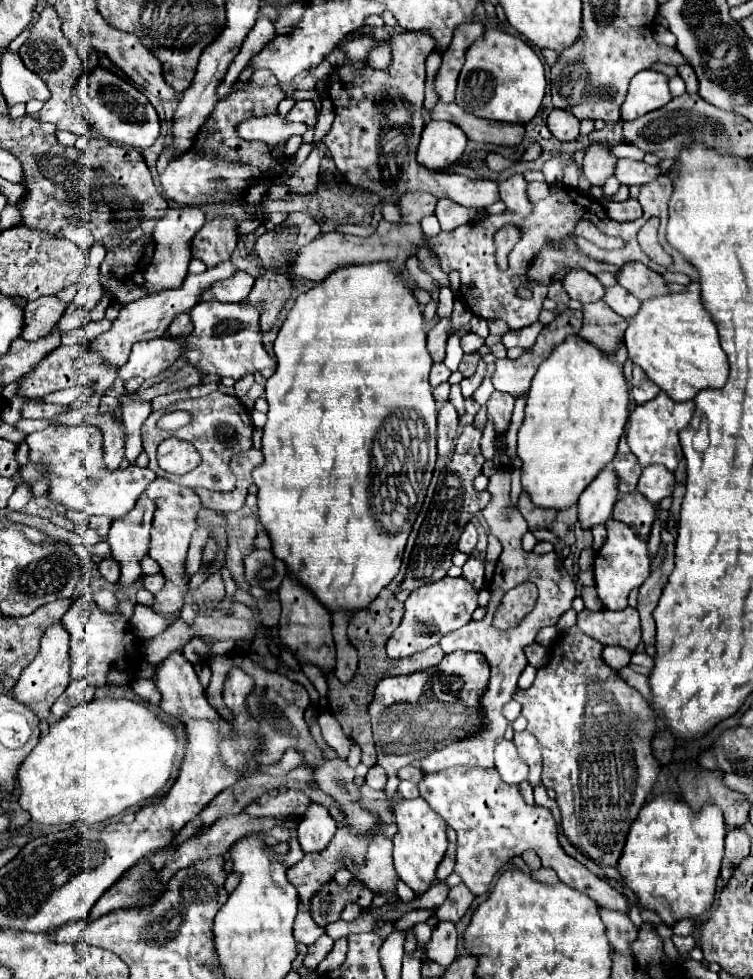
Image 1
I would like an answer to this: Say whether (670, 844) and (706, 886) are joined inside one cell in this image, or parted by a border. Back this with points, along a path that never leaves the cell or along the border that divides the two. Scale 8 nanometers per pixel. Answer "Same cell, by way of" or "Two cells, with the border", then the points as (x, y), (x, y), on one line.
Same cell, by way of (664, 870), (683, 883)

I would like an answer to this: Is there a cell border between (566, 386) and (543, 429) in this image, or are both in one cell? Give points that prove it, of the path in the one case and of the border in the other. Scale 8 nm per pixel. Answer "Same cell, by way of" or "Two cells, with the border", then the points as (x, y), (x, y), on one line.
Same cell, by way of (554, 408)

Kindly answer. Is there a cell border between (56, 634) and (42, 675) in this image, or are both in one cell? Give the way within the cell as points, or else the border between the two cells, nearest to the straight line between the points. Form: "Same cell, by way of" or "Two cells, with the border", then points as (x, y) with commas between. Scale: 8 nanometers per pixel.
Same cell, by way of (43, 675)

